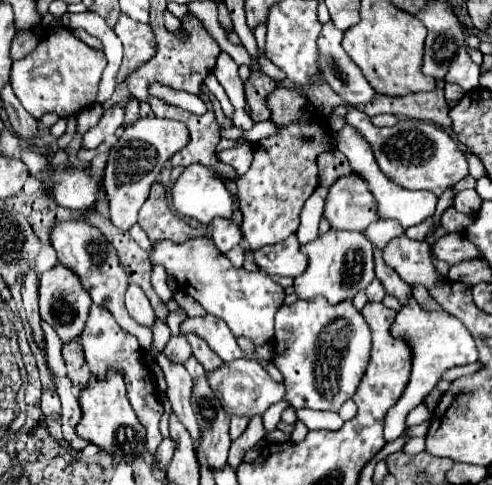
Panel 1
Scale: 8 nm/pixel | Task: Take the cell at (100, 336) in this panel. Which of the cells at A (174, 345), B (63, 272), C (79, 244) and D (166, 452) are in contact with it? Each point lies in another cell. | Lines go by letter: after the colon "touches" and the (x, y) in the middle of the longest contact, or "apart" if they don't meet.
A: apart
B: touches (85, 321)
C: touches (119, 324)
D: touches (155, 453)

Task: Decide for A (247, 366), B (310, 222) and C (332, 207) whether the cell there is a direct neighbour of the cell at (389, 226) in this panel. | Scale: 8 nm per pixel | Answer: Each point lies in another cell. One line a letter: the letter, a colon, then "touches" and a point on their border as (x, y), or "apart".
A: apart
B: apart
C: touches (370, 224)

